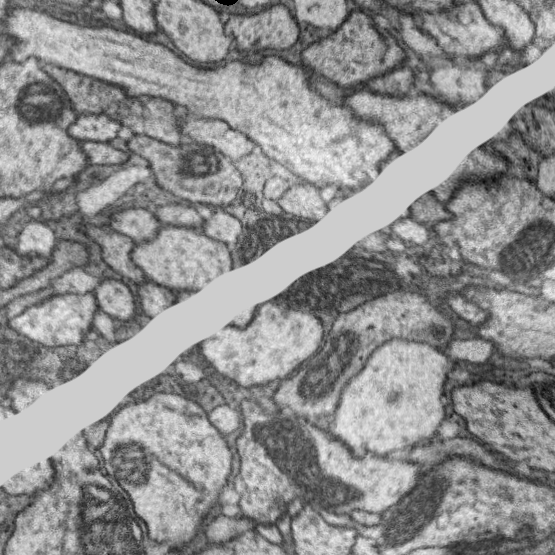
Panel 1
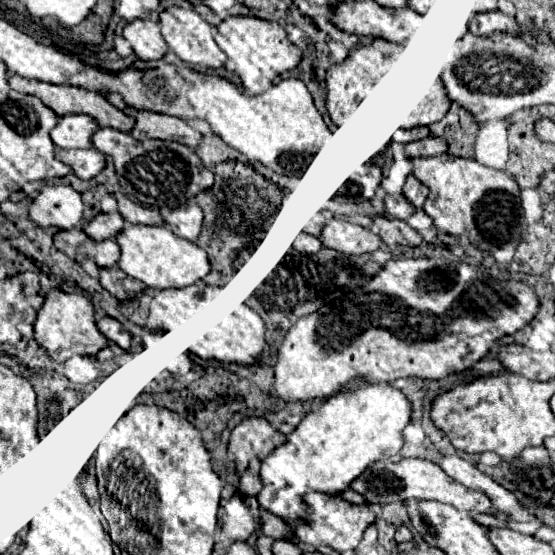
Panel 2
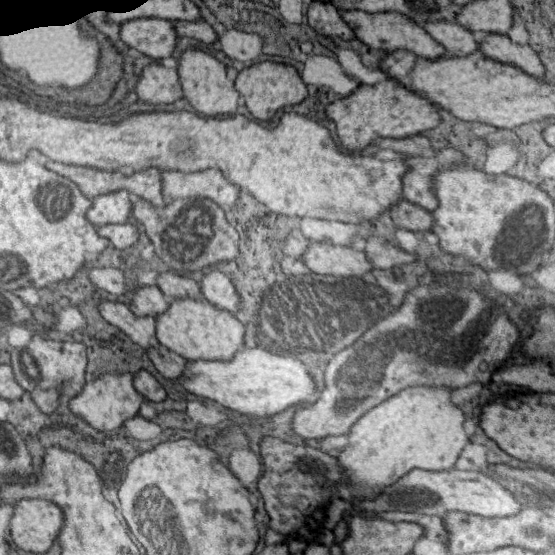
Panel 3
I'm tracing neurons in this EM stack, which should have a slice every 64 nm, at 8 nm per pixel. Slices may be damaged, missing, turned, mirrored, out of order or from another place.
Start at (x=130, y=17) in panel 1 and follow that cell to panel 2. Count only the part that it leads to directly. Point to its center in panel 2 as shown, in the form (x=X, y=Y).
(x=145, y=36)

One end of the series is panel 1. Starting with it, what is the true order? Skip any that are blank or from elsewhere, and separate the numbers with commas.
1, 3, 2

